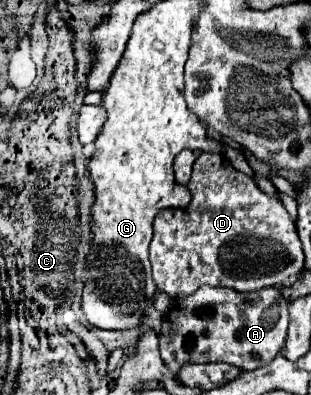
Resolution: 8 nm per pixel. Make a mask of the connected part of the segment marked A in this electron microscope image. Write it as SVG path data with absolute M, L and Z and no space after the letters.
M202 286L196 294L176 302L162 322L160 356L176 376L184 364L228 362L242 370L268 364L284 346L288 330L288 300L280 296L282 286L256 292L232 292L230 288Z

